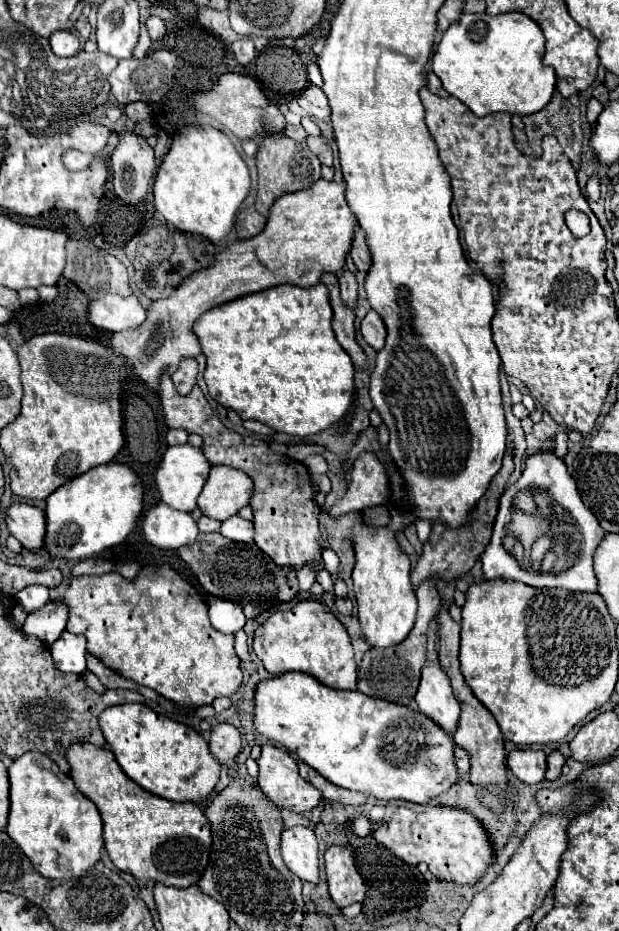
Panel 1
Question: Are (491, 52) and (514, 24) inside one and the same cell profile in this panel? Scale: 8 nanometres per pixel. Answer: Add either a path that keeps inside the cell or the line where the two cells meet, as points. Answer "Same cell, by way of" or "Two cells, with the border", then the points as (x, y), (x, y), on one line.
Same cell, by way of (505, 39)

